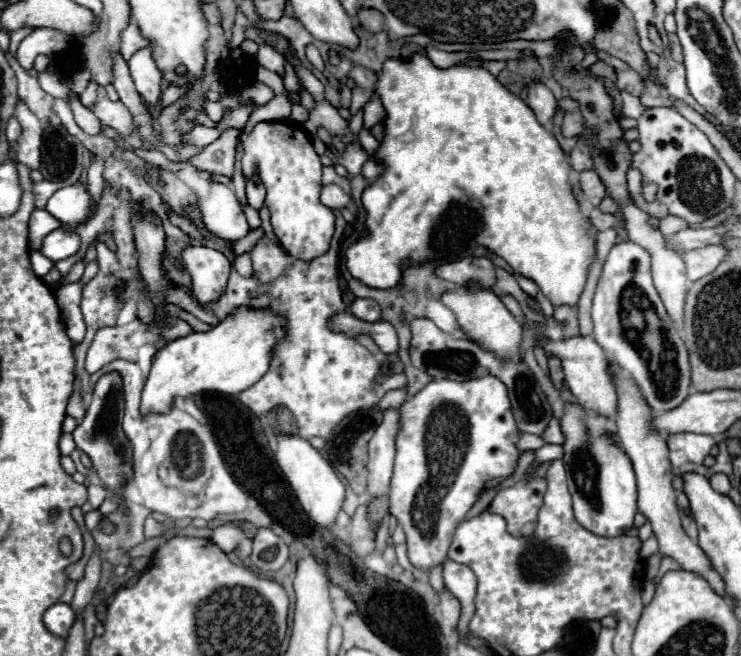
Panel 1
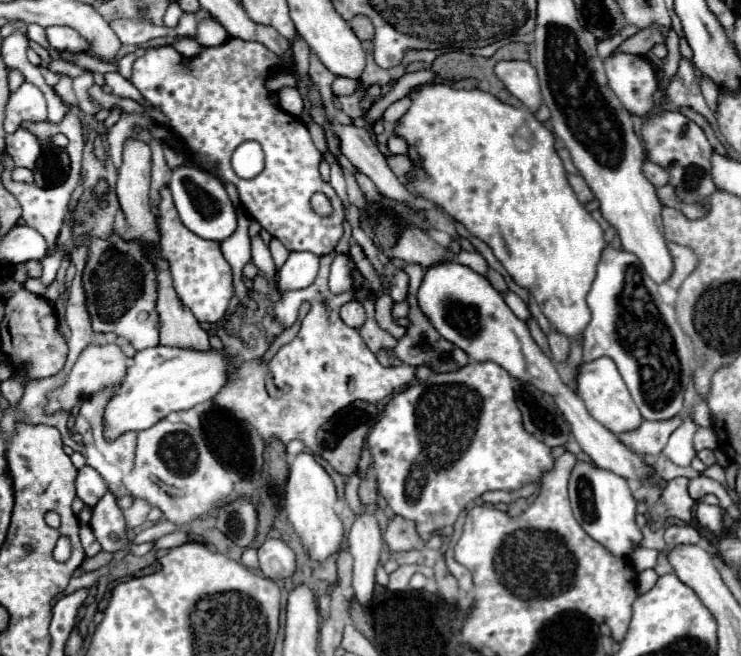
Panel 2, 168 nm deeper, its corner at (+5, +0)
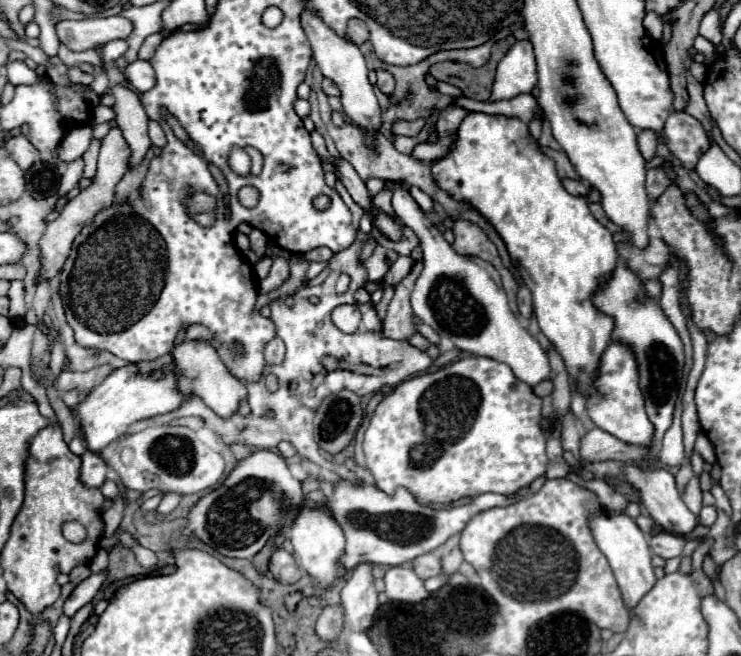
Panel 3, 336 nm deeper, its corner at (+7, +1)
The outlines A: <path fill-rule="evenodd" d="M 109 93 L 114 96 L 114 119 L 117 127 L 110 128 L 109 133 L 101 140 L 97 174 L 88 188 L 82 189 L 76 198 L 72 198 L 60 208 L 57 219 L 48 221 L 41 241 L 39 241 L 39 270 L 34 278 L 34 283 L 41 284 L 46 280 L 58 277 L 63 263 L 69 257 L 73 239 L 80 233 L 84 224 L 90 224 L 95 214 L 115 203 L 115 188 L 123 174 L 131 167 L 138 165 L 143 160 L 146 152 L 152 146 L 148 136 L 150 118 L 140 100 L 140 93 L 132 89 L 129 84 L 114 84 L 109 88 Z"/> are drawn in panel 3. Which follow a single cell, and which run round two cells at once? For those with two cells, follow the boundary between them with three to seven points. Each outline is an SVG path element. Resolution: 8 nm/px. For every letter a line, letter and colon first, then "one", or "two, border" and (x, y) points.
A: two, border (117, 126), (130, 149), (128, 161), (130, 167)

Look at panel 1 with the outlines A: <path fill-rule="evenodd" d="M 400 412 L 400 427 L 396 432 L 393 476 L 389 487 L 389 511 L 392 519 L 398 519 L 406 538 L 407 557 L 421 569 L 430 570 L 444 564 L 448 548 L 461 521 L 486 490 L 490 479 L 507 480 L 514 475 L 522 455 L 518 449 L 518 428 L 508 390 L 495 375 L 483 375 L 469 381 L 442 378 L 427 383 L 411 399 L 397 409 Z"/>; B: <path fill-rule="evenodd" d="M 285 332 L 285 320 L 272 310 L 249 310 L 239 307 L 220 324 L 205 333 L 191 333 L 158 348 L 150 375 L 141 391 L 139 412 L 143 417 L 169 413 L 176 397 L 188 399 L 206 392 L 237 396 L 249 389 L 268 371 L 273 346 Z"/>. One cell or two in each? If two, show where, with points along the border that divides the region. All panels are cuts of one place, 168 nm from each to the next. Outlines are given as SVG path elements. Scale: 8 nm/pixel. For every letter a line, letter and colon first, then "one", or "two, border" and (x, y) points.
A: one
B: one

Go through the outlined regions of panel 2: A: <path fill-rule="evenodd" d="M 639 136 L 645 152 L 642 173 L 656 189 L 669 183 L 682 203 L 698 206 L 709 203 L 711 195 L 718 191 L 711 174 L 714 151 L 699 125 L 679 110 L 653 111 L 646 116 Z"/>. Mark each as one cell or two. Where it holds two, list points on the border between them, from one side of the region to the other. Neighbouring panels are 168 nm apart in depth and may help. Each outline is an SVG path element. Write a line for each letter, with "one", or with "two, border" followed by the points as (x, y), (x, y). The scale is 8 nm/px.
A: two, border (645, 161), (652, 161), (657, 164), (667, 174), (668, 182)

